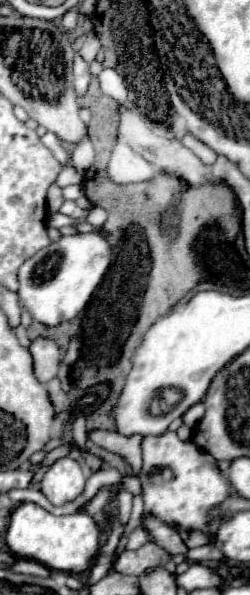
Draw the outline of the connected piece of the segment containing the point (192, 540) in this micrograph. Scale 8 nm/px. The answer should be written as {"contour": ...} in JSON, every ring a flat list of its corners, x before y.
{"contour":[[191,530,189,532,189,538,185,540,185,544,189,548,197,548,197,546,205,546,205,544,211,544,211,532,201,532,201,530]]}

